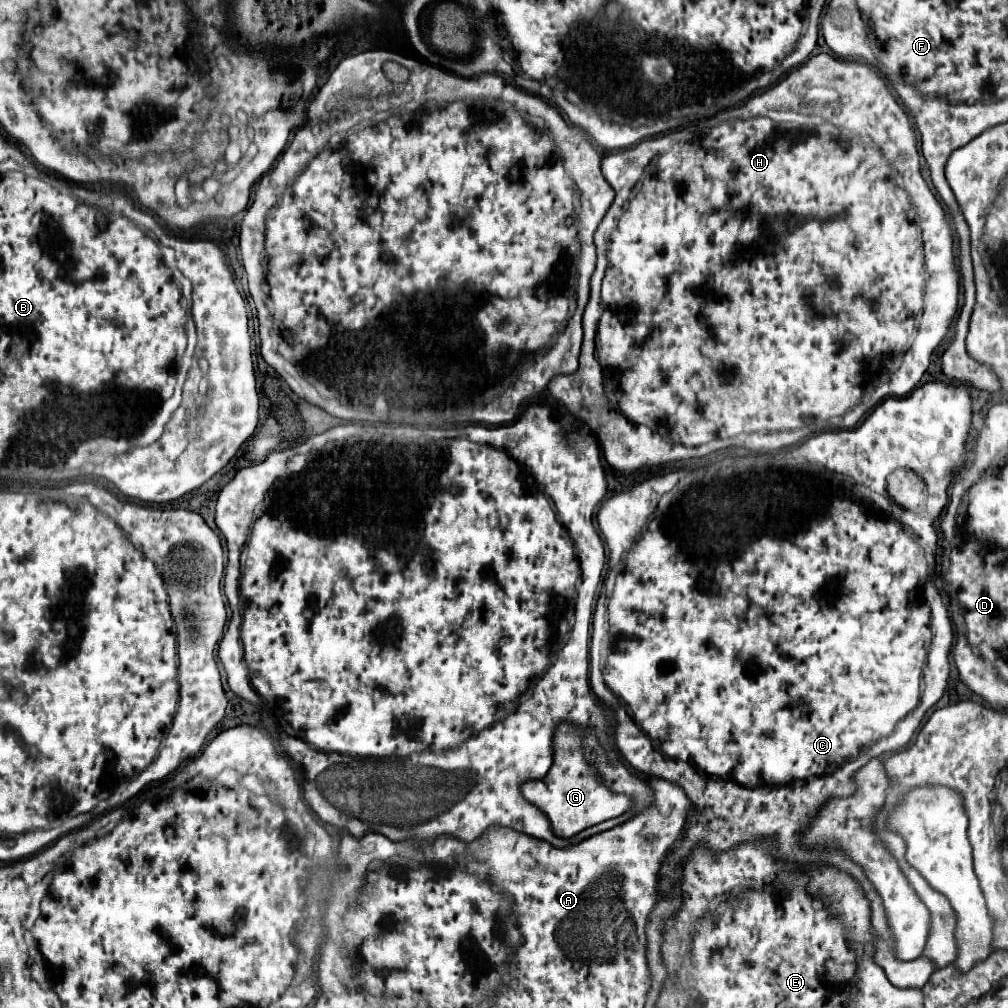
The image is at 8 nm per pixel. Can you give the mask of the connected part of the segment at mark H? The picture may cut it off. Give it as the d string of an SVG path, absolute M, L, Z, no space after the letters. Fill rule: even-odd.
M822 53L822 54L818 54L818 55L816 55L816 56L819 56L819 58L821 58L821 66L828 66L828 70L830 70L830 78L828 78L828 80L830 80L830 88L834 88L834 90L836 90L836 92L838 92L838 94L840 94L840 100L838 100L838 108L836 108L836 112L838 112L838 118L840 118L840 124L842 124L842 126L844 126L844 128L848 128L848 130L852 130L852 132L858 132L858 134L868 134L868 136L870 136L870 138L872 138L872 140L874 140L874 144L876 144L876 146L878 146L878 148L880 148L880 150L882 150L882 152L884 152L884 154L882 154L882 152L880 152L880 150L878 150L878 148L876 148L876 150L874 150L874 148L872 148L872 146L866 146L866 144L858 144L858 146L856 146L856 144L848 144L848 146L846 146L846 144L840 144L840 142L836 142L836 138L832 138L832 136L830 136L830 134L824 134L824 132L822 132L822 128L826 128L826 126L832 126L832 124L824 124L824 126L818 126L818 128L814 128L814 130L800 130L800 128L794 128L794 130L788 130L788 128L782 128L782 126L780 126L780 124L774 124L774 122L772 122L772 120L770 120L770 118L760 118L760 120L756 120L756 118L750 118L750 120L740 120L740 118L732 118L732 120L724 120L724 122L720 122L720 124L716 124L716 126L704 126L704 128L702 128L702 126L694 126L694 128L686 128L686 130L685 130L685 129L680 129L680 131L681 131L681 132L678 132L678 133L680 133L680 134L681 134L681 138L680 138L680 140L678 140L678 134L668 134L668 136L662 136L662 138L654 138L654 140L644 140L644 141L642 141L642 142L640 142L640 144L638 144L638 146L634 146L634 148L626 148L626 150L620 150L620 152L614 152L614 154L610 154L610 156L606 156L606 158L604 158L604 160L602 160L602 174L604 174L604 178L606 178L606 180L608 180L608 184L610 184L610 186L612 186L612 188L614 188L614 192L616 192L616 200L614 200L614 204L612 204L612 206L610 206L610 210L608 210L608 212L606 212L606 216L604 216L604 220L602 220L602 222L600 222L600 226L598 226L598 230L596 230L596 234L594 234L594 242L596 242L596 252L598 252L598 262L596 262L596 270L594 270L594 276L592 276L592 282L590 282L590 286L592 286L592 292L590 292L590 302L588 302L588 306L586 306L586 312L584 312L584 318L582 318L582 328L584 328L584 342L582 342L582 354L580 354L580 368L578 368L578 370L576 370L576 372L574 372L574 374L570 374L570 376L556 376L556 378L552 378L552 382L550 382L550 384L548 384L548 392L550 392L550 396L552 396L552 398L554 398L554 400L555 400L555 401L556 401L556 402L557 402L557 404L558 404L558 405L559 405L559 406L560 406L560 407L562 407L562 408L563 408L563 409L566 409L566 411L568 411L568 414L569 414L569 415L570 415L570 416L572 416L572 419L569 419L569 420L573 420L573 421L575 421L575 422L576 422L576 423L580 423L580 424L583 424L583 425L584 425L584 426L588 426L588 428L590 428L590 430L592 430L592 434L594 434L594 436L596 436L596 438L598 438L598 442L600 442L600 446L602 446L602 452L604 452L604 458L606 458L606 462L608 462L608 464L610 464L610 466L612 466L612 468L616 468L616 470L618 470L618 472L624 472L624 474L632 474L632 472L636 472L636 470L640 470L640 468L648 468L648 466L660 466L660 464L666 464L666 462L674 462L674 460L682 460L682 458L698 458L698 456L706 456L706 454L708 454L708 452L712 452L712 450L716 450L716 448L718 448L718 446L716 446L716 444L718 444L718 442L710 442L710 444L706 444L706 446L700 446L700 448L688 448L688 446L682 446L682 444L672 444L672 442L668 442L668 440L664 440L664 438L662 438L662 436L660 436L660 434L654 434L654 432L650 432L650 428L652 428L652 430L656 430L656 428L658 428L658 420L660 420L660 418L664 418L664 410L666 410L666 406L667 406L667 407L668 407L668 408L667 408L667 412L666 412L666 418L667 418L667 420L672 420L672 413L676 413L676 416L677 416L677 407L676 407L676 409L675 409L675 411L673 411L673 412L672 412L672 405L670 405L670 407L669 407L669 406L668 406L668 402L670 402L670 396L688 396L688 392L694 392L694 396L696 396L696 404L698 404L698 406L700 406L700 410L702 410L702 414L704 414L704 416L706 416L706 418L708 418L708 420L712 420L712 422L714 422L714 424L716 424L716 428L718 428L718 436L720 436L720 434L722 434L722 432L726 432L726 438L728 438L728 436L730 436L730 434L732 434L732 436L736 436L736 434L742 434L742 432L756 432L756 430L770 430L770 432L784 432L784 430L798 430L798 428L804 428L804 426L812 426L812 424L816 424L816 422L828 422L828 426L832 426L832 428L850 428L850 420L861 420L861 418L863 418L863 417L864 417L864 416L865 416L865 415L866 415L866 414L868 414L868 413L869 413L869 412L868 412L868 411L871 411L871 410L873 410L873 409L874 409L874 407L875 407L875 406L876 406L876 405L878 405L878 404L879 404L879 403L880 403L880 402L881 402L881 396L869 396L869 393L868 393L868 389L862 389L862 386L865 386L865 385L864 385L864 383L863 383L863 382L864 382L864 376L862 376L862 366L864 366L864 362L870 362L870 360L872 360L872 358L876 358L876 356L884 356L884 354L892 354L892 352L894 352L894 350L896 350L896 348L898 348L898 350L902 350L902 348L906 348L906 342L908 342L908 324L910 324L910 320L912 320L912 318L914 318L914 312L920 312L920 308L924 308L924 310L922 310L922 316L920 316L920 322L918 322L918 334L916 334L916 340L914 340L914 344L912 344L912 348L910 348L910 350L908 350L908 352L906 352L906 354L904 354L904 360L902 360L902 366L900 366L900 368L898 368L898 372L894 372L894 376L892 376L892 382L890 382L890 384L888 384L888 396L908 396L908 394L910 394L910 392L912 392L912 390L914 390L914 388L916 388L916 384L918 384L918 382L920 382L920 378L922 378L922 376L924 376L924 372L926 372L926 370L928 370L928 366L930 366L930 356L932 356L932 352L934 352L934 350L936 350L936 346L938 346L938 344L940 344L940 342L942 342L942 338L944 338L944 336L946 336L946 332L948 332L948 326L950 326L950 322L952 322L952 318L954 318L954 314L956 314L956 310L958 310L958 272L956 272L956 264L954 264L954 250L952 250L952 232L950 232L950 226L948 226L948 222L946 222L946 216L944 216L944 210L942 210L942 206L940 206L940 202L938 202L938 200L936 200L936 196L934 196L934 194L932 194L932 192L930 192L930 188L928 188L928 184L926 184L926 182L924 182L924 178L922 178L922 174L920 174L920 158L918 158L918 148L917 148L917 140L916 140L916 139L917 139L917 135L916 135L916 134L914 134L914 130L912 130L912 126L910 126L910 120L908 120L908 116L906 116L906 112L904 112L904 110L902 110L902 106L900 106L900 104L898 104L898 102L896 102L896 98L894 98L894 96L892 96L892 94L890 94L890 90L888 90L888 86L886 86L886 82L884 82L884 80L882 80L882 78L880 78L880 76L878 76L878 74L876 74L876 72L874 72L874 70L872 70L872 68L870 68L870 66L866 66L866 64L862 64L862 62L844 62L844 60L836 60L836 57L833 57L833 56L830 56L830 55L829 55L829 54L826 54L826 53ZM884 156L886 156L886 158L888 158L888 160L890 160L890 162L894 162L894 166L896 166L896 170L898 170L898 172L900 172L900 174L902 174L902 178L904 178L904 190L905 190L905 191L904 191L904 192L908 192L908 196L910 196L910 198L912 198L912 204L914 204L914 208L916 208L916 212L918 212L918 216L920 216L920 220L922 220L922 221L920 221L920 222L917 222L917 223L915 223L915 224L916 224L916 225L915 225L915 226L914 226L914 222L910 222L910 220L908 220L908 214L906 214L906 212L904 212L904 210L900 210L900 204L890 204L890 202L892 202L892 200L890 200L890 198L888 198L888 196L890 196L890 194L884 194L884 192L878 192L878 184L880 184L880 182L876 182L876 174L878 174L878 170L880 170L880 172L886 172L886 170L890 170L890 164L888 164L888 162L886 162L886 158L884 158ZM646 166L648 166L648 170L646 170L646 174L644 174L644 182L642 182L642 188L640 188L640 192L638 192L638 194L636 194L636 198L634 198L634 200L630 200L630 204L628 204L628 208L626 208L626 212L624 212L624 206L626 206L626 202L628 202L628 196L630 196L630 190L632 190L632 188L634 188L634 186L636 186L636 182L638 182L638 178L640 178L640 176L642 176L642 172L644 172L644 168L646 168ZM846 178L852 178L852 180L854 180L854 184L852 184L852 186L848 186L848 182L846 182ZM872 194L876 194L876 196L874 196L874 200L876 200L876 204L880 204L880 206L876 206L876 208L868 208L868 204L872 204L872 202L868 202L868 200L870 200L870 198L872 198ZM752 198L764 198L764 212L756 212L756 216L752 216L752 212L744 212L744 208L748 208L748 204L752 204ZM616 224L618 224L618 230L617 230L617 232L616 232L616 234L612 234L612 230L614 230L614 228L616 228ZM922 236L924 236L924 252L926 252L926 266L924 266L924 264L922 264L922 260L924 260L924 252L922 252L922 250L920 250L920 246L918 246L918 240L922 240ZM826 268L832 268L832 278L834 278L834 276L836 276L836 278L838 278L838 280L836 280L836 284L840 284L840 292L836 292L836 288L828 288L828 286L830 286L830 280L832 280L832 278L830 278L830 276L828 276L828 270L826 270ZM924 282L925 282L925 285L924 285L924 286L923 286L923 287L922 287L922 288L923 288L923 291L925 291L925 292L924 292L924 298L922 298L922 296L916 296L916 290L914 290L914 296L910 296L910 294L912 294L912 292L906 292L906 286L922 286L922 284L924 284ZM636 364L642 364L642 370L646 370L646 372L636 372ZM602 372L604 372L604 388L606 388L606 390L608 390L608 392L612 392L612 394L614 394L614 398L616 398L616 402L618 402L618 410L620 410L620 412L622 412L622 414L624 414L624 416L626 416L626 418L628 418L628 420L630 420L630 422L632 422L632 424L628 424L628 422L626 422L626 418L624 418L624 416L622 416L622 414L618 414L618 412L614 412L614 410L610 410L610 408L608 408L608 398L606 398L606 394L604 394L604 388L602 388Z

